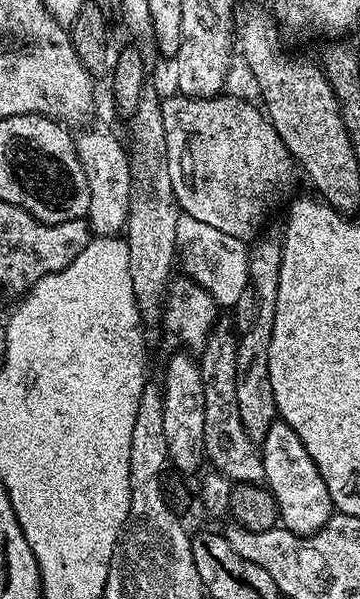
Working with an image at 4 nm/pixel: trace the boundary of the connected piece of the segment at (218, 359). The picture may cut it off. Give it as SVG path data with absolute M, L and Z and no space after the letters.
M220 319L213 325L212 334L198 353L202 391L206 395L204 456L211 468L225 473L233 483L249 481L252 485L260 485L264 481L264 459L257 442L251 441L246 427L242 427L242 414L238 411L237 340L233 326L227 320L224 322L224 319Z

